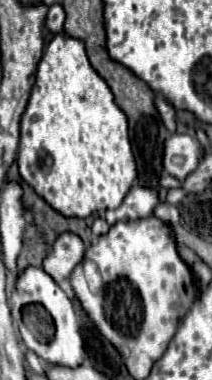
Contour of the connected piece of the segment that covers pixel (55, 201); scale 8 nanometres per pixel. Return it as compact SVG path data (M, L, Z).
M56 33L46 47L20 133L18 169L22 179L66 217L116 209L136 179L128 117L116 105L108 83L92 69L80 39Z

